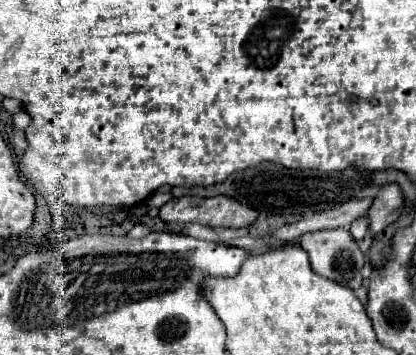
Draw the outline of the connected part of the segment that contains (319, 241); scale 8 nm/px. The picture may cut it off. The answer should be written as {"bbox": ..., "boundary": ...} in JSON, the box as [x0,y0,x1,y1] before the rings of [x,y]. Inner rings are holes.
{"bbox":[298,228,364,290],"boundary":[[[334,228],[334,230],[318,230],[310,232],[298,238],[300,246],[308,252],[312,270],[328,280],[334,280],[350,290],[356,290],[362,286],[362,266],[364,266],[364,254],[360,252],[356,240],[352,240],[350,232],[344,228]]]}

